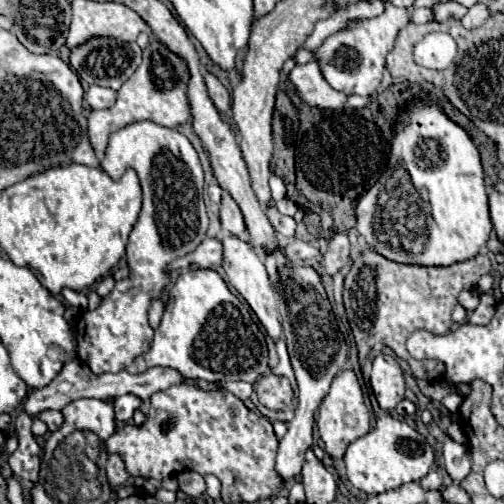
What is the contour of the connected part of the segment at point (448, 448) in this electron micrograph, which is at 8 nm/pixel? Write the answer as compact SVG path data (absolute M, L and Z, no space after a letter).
M451 438L445 440L443 444L443 464L449 472L449 476L459 482L461 478L465 478L465 474L469 474L471 470L471 458L469 458L469 450L457 442L453 442Z

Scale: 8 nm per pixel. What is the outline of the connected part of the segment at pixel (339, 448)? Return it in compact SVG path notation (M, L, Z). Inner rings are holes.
M343 370L333 378L331 390L329 390L329 394L323 398L323 402L319 406L317 426L319 426L321 440L325 442L325 452L329 456L333 456L333 458L341 458L345 454L345 448L353 440L365 436L371 430L370 411L367 410L367 406L363 402L361 384L359 384L359 380L357 380L353 370Z

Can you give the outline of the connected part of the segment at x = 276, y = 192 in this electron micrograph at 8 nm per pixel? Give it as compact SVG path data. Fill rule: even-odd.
M271 176L269 186L271 186L271 192L273 192L273 200L285 198L285 184L283 184L283 180L279 176Z

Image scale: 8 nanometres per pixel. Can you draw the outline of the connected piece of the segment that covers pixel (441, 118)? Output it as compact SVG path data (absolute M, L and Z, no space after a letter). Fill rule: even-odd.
M413 102L399 116L387 168L377 184L359 200L355 228L377 254L399 264L451 266L475 258L487 244L493 226L489 222L489 202L479 150L469 134L443 114L437 102Z

